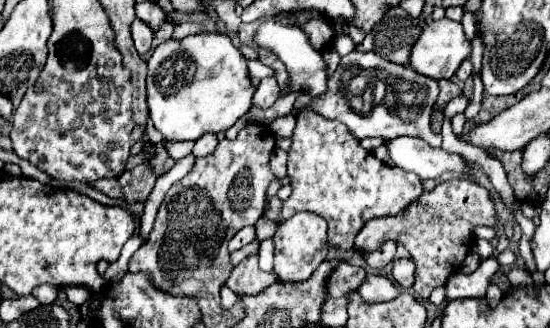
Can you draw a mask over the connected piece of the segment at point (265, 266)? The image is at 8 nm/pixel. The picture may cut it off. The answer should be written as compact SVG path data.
M262 240L260 242L260 252L258 252L258 258L260 258L260 268L262 270L272 270L272 240Z

